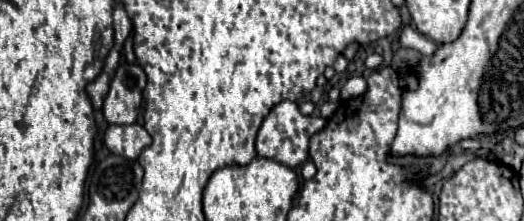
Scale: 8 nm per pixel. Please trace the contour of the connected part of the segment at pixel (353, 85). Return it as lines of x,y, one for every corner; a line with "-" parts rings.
351,77
341,89
341,100
346,101
351,98
359,97
365,93
366,89
367,82
364,77

